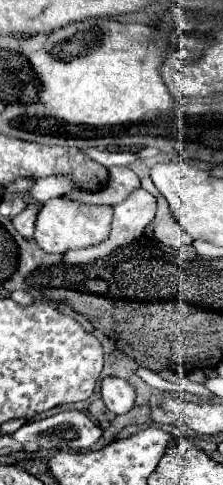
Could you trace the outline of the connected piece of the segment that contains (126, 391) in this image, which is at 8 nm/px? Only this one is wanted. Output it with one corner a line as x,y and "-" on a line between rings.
105,378
101,394
107,408
115,414
127,414
135,406
135,390
123,378

